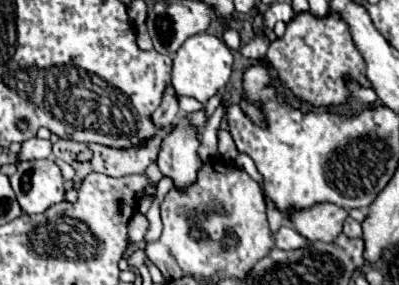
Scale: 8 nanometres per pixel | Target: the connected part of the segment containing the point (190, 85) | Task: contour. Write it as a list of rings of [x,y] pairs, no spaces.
[[[195,34],[191,36],[179,50],[173,60],[173,88],[181,96],[191,96],[205,104],[211,96],[215,96],[231,78],[231,66],[233,66],[233,54],[225,46],[223,40],[211,34]]]

